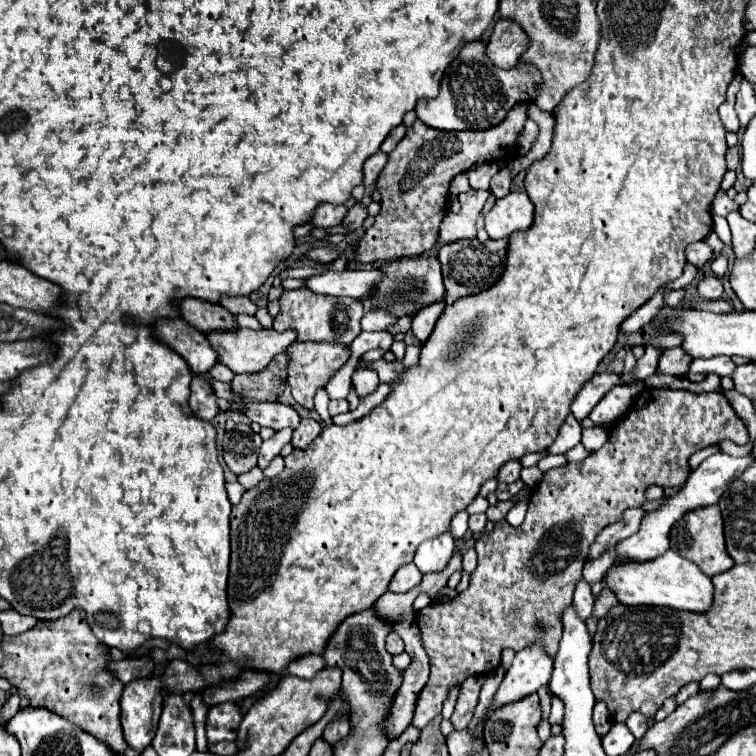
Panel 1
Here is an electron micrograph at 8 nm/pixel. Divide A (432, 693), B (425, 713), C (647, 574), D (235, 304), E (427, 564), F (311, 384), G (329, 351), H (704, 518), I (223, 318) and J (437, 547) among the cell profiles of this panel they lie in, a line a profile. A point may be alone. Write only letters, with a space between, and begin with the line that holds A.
A B
C
D
E J
F G
H
I

